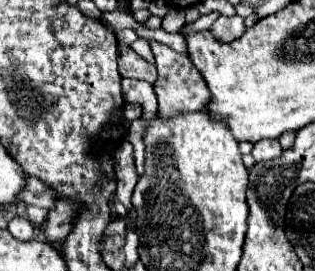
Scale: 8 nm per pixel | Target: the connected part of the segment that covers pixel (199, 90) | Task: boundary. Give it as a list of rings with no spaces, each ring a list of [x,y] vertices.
[[[148,41],[148,43],[154,51],[156,67],[158,67],[158,81],[154,85],[154,91],[158,95],[160,113],[170,115],[170,113],[188,113],[188,111],[204,109],[210,103],[210,89],[206,85],[204,77],[200,75],[200,71],[190,61],[190,57],[176,53],[176,51],[172,51],[170,47],[166,47],[158,41]]]

